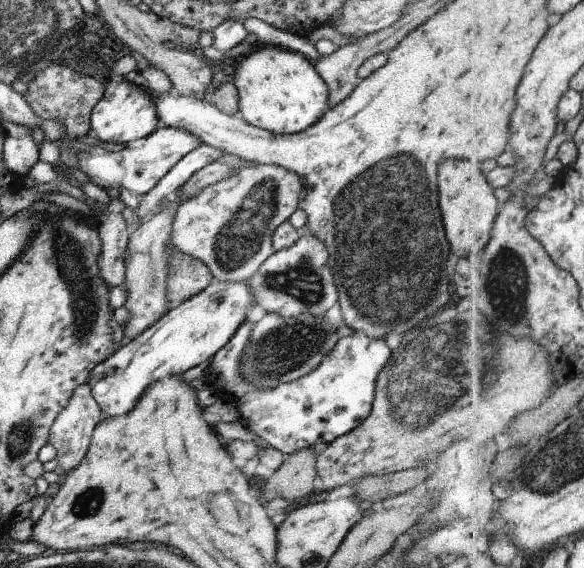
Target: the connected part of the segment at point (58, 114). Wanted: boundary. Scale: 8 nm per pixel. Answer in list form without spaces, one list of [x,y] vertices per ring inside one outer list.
[[[53,64],[37,72],[26,87],[27,91],[22,97],[39,119],[58,121],[64,126],[64,130],[70,139],[80,140],[89,134],[89,113],[104,91],[104,85],[99,79],[84,73],[77,73],[67,66]]]

